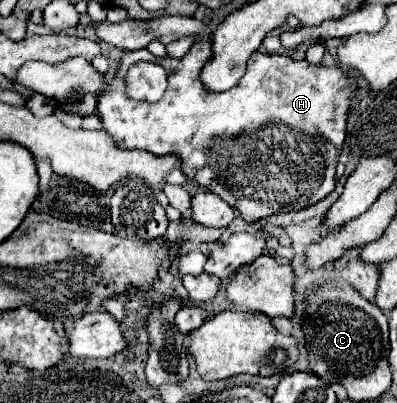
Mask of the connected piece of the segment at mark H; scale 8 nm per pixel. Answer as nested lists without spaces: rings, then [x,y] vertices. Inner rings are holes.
[[[200,40],[188,50],[182,58],[158,58],[152,56],[146,48],[124,52],[122,64],[116,72],[112,84],[108,84],[106,94],[98,100],[98,116],[102,120],[104,130],[112,140],[124,150],[146,150],[156,156],[176,154],[182,160],[182,170],[190,180],[198,180],[202,186],[212,188],[212,192],[220,194],[230,206],[238,208],[246,222],[254,222],[278,212],[300,210],[306,206],[316,204],[326,194],[334,190],[334,172],[336,162],[346,138],[346,118],[350,108],[350,98],[356,90],[352,78],[348,78],[338,66],[314,66],[306,60],[296,62],[288,56],[268,54],[268,52],[254,52],[248,60],[246,74],[240,82],[226,90],[224,94],[216,94],[206,90],[200,80],[198,72],[212,56],[212,42]],[[140,60],[150,60],[168,72],[168,88],[166,96],[152,104],[152,102],[138,102],[126,96],[126,72],[132,64]]]

